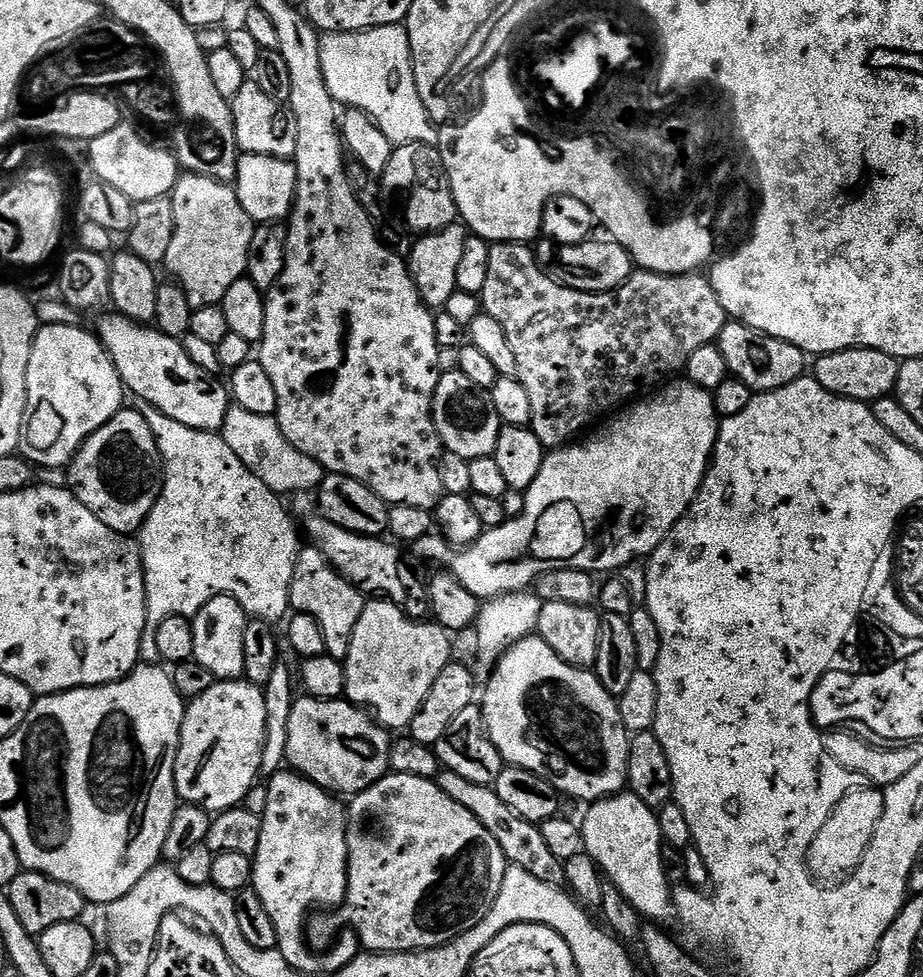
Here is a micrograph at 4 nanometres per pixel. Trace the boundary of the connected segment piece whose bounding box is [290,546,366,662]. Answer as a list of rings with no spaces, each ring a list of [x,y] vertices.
[[[301,547],[300,557],[294,566],[294,578],[290,582],[290,608],[293,613],[310,614],[318,626],[322,626],[322,638],[326,638],[326,653],[335,660],[343,661],[348,656],[350,642],[354,638],[354,626],[362,618],[366,596],[348,581],[343,572],[336,571],[327,555],[316,548]]]

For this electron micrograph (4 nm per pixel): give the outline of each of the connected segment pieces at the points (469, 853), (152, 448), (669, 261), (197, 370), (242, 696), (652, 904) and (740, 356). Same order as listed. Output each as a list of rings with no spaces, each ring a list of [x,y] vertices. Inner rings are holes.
[[[392,772],[383,776],[374,786],[364,792],[355,793],[351,797],[352,805],[346,808],[348,829],[346,842],[348,843],[348,895],[346,897],[347,923],[356,931],[360,940],[360,947],[365,953],[370,952],[422,952],[426,948],[437,948],[450,943],[454,938],[461,936],[466,930],[474,930],[486,914],[490,914],[490,906],[494,906],[494,898],[498,898],[498,890],[502,890],[502,878],[506,874],[509,863],[502,854],[502,846],[494,842],[490,830],[470,814],[463,806],[458,806],[450,794],[442,794],[436,780],[414,778],[414,774],[398,774]]]
[[[132,406],[121,408],[118,414],[114,414],[114,418],[110,418],[110,422],[106,422],[106,426],[98,429],[76,451],[72,463],[67,465],[67,472],[67,487],[76,495],[78,502],[82,502],[82,506],[86,506],[86,510],[93,512],[99,520],[106,522],[106,526],[110,526],[110,530],[121,534],[139,533],[144,519],[148,517],[150,510],[160,497],[162,483],[160,451],[146,418],[142,418],[142,414]]]
[[[520,112],[520,120],[508,120],[508,116],[504,116],[504,120],[492,120],[492,116],[484,120],[484,116],[476,116],[464,132],[438,136],[438,147],[459,219],[471,235],[481,236],[492,244],[528,244],[535,241],[541,235],[543,208],[548,200],[566,195],[585,203],[592,211],[595,223],[600,228],[604,227],[609,232],[607,235],[628,251],[633,265],[643,271],[681,276],[687,272],[699,273],[703,269],[700,267],[710,261],[710,233],[704,232],[704,227],[697,226],[692,220],[671,226],[652,224],[644,204],[632,196],[630,185],[624,184],[624,179],[617,174],[616,168],[612,168],[606,154],[592,148],[592,144],[564,144],[564,140],[560,140],[560,144],[544,144],[544,140],[536,140],[536,132],[528,132],[528,124],[524,124],[524,112]]]
[[[111,315],[102,317],[94,332],[110,354],[125,389],[131,395],[133,392],[136,400],[145,400],[162,410],[166,418],[182,422],[182,426],[220,432],[230,407],[230,392],[225,381],[223,384],[213,373],[202,370],[202,366],[194,366],[177,337],[168,336],[155,326],[137,324],[125,316]]]
[[[246,678],[239,680],[217,680],[214,686],[210,686],[210,690],[206,690],[206,694],[202,694],[198,698],[194,698],[184,709],[184,721],[180,727],[180,749],[178,750],[178,758],[174,766],[174,782],[176,783],[177,797],[185,804],[193,804],[199,808],[205,808],[206,811],[213,814],[217,812],[225,812],[231,808],[238,808],[243,805],[246,794],[258,783],[262,773],[262,750],[266,742],[266,734],[268,727],[266,726],[266,702],[264,701],[264,690],[261,685],[251,684]]]
[[[630,790],[608,796],[605,800],[597,800],[587,805],[588,813],[584,820],[579,821],[580,833],[584,839],[584,851],[600,867],[601,873],[606,877],[607,883],[612,884],[626,898],[626,902],[639,912],[641,917],[648,922],[662,922],[667,916],[673,915],[672,906],[673,889],[670,887],[664,873],[665,842],[658,830],[656,812],[642,798],[638,798]]]
[[[739,322],[725,324],[720,332],[718,347],[722,350],[722,358],[726,358],[729,373],[746,386],[750,386],[756,394],[790,386],[790,382],[799,380],[806,372],[806,353],[801,348]]]

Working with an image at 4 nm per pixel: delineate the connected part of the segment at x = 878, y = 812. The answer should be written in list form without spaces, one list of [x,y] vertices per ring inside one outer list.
[[[853,789],[851,794],[844,796],[842,802],[831,812],[830,818],[823,823],[822,830],[815,835],[807,854],[808,872],[814,880],[823,884],[837,881],[836,872],[840,878],[850,876],[854,870],[854,862],[862,855],[862,846],[868,845],[878,822],[885,810],[884,793],[881,789]]]

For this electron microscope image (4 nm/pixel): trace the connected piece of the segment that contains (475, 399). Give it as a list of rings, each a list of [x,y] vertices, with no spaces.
[[[452,370],[441,375],[436,393],[432,395],[432,417],[441,445],[447,451],[449,448],[461,462],[486,458],[495,453],[502,427],[498,410],[494,410],[491,395],[485,389],[474,386],[466,374]]]

